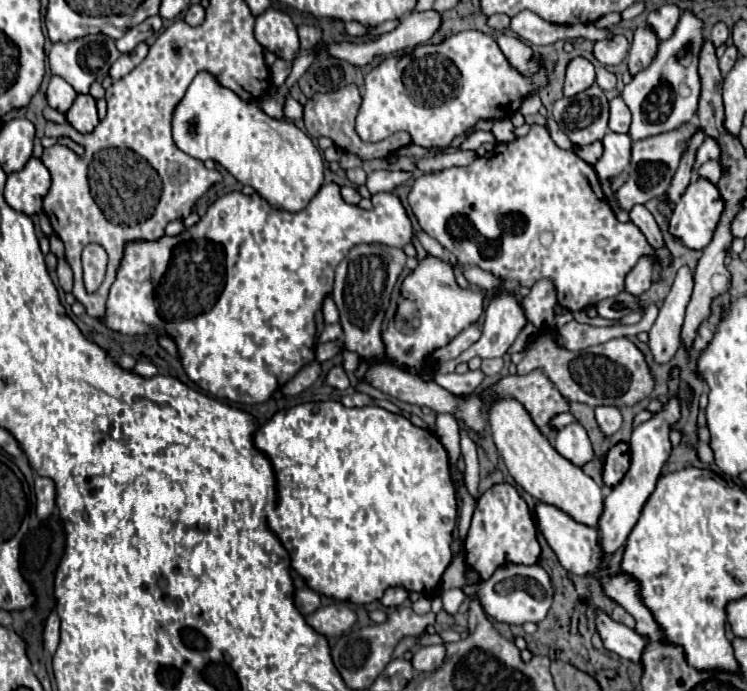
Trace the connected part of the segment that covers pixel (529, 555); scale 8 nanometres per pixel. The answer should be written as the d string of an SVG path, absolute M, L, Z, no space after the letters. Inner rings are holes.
M499 483L487 489L479 499L473 513L473 521L465 539L467 563L479 571L481 579L489 579L499 565L505 563L523 563L535 565L541 553L537 541L537 529L531 517L531 511L523 497L509 483Z

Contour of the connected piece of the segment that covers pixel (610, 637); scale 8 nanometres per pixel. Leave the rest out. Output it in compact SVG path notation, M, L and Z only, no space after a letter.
M597 611L597 631L603 639L605 649L633 663L641 663L643 649L647 647L647 637L639 635L635 629L629 629L627 625L613 621L601 611Z

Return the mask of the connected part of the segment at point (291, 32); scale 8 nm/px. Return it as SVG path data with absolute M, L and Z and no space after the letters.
M267 9L255 19L255 39L277 57L293 61L299 55L299 35L297 27L289 15Z

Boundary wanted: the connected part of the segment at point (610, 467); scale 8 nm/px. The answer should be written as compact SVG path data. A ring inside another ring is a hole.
M617 443L609 449L609 453L605 455L605 467L603 467L603 481L609 487L615 487L623 475L627 473L631 463L631 455L629 455L629 445L627 443Z

